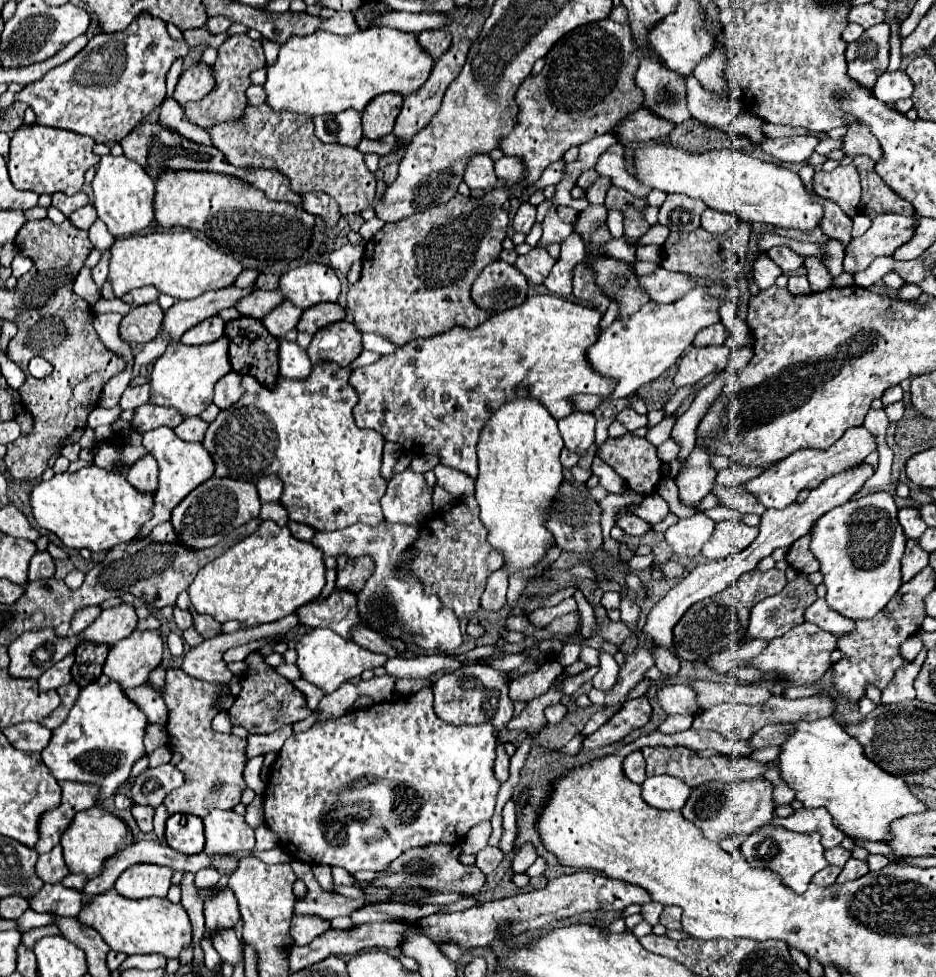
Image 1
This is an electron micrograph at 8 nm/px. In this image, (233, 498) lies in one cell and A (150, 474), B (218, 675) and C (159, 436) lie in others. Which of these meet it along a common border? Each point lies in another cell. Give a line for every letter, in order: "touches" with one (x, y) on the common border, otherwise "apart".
A: apart
B: apart
C: touches (188, 494)

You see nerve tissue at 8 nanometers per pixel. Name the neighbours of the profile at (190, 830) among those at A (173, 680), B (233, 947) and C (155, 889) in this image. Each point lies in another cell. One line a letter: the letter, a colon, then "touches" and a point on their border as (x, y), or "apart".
A: touches (186, 814)
B: apart
C: apart

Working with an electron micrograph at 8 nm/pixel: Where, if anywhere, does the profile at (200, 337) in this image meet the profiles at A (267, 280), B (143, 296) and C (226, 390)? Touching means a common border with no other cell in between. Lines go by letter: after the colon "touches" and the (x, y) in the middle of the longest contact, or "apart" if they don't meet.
A: apart
B: apart
C: touches (216, 383)

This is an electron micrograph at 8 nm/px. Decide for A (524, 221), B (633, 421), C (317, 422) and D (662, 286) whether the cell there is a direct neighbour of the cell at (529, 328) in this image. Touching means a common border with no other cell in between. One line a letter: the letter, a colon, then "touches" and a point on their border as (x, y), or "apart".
A: apart
B: apart
C: touches (356, 405)
D: apart

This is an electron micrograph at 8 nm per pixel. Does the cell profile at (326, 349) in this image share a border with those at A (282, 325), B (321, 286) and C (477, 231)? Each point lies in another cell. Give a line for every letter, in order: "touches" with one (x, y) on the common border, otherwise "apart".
A: apart
B: apart
C: touches (355, 326)

